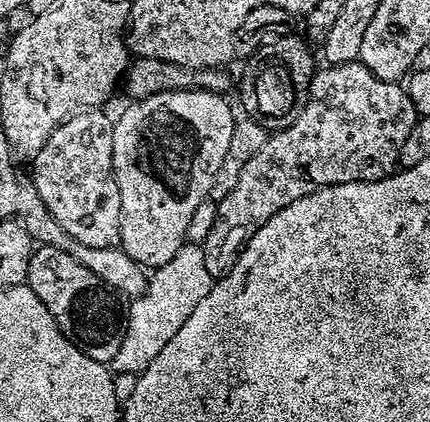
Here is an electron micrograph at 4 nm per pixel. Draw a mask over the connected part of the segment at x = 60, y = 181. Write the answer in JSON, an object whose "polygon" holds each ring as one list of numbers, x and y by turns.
{"polygon":[[88,108,80,110,78,114,71,115,67,121,55,127,55,131,49,136,49,140,45,140,45,148,41,148,41,152,33,160,33,166,35,166,33,181,37,188,37,196,41,196,41,200,45,200,45,208,51,213,53,220,57,220,57,224,61,224,61,228,65,228,65,232,69,232,69,236,73,236,73,240,77,240,81,244,89,244,89,248,119,246,119,237,121,236,121,192,117,192,117,180,113,172,113,128,115,123,112,115,102,114,103,112,99,108]]}

